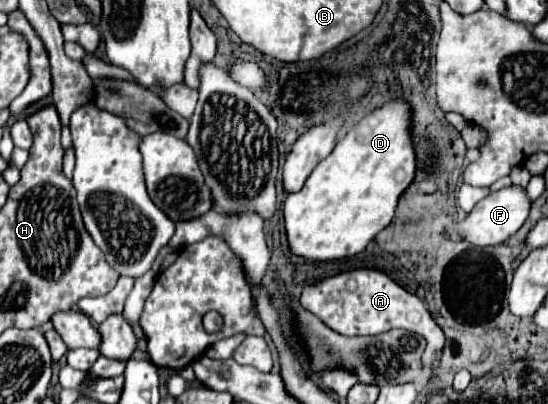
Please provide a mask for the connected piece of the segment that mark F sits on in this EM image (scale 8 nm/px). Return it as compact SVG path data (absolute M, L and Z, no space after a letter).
M513 185L509 189L491 193L483 201L479 201L475 205L475 209L471 213L467 213L463 221L457 223L457 233L459 233L461 241L467 241L469 245L475 245L475 247L499 245L505 239L509 239L515 231L521 229L521 225L525 223L525 219L529 215L529 209L531 209L531 205L529 205L527 193L523 189L519 189L517 185Z

